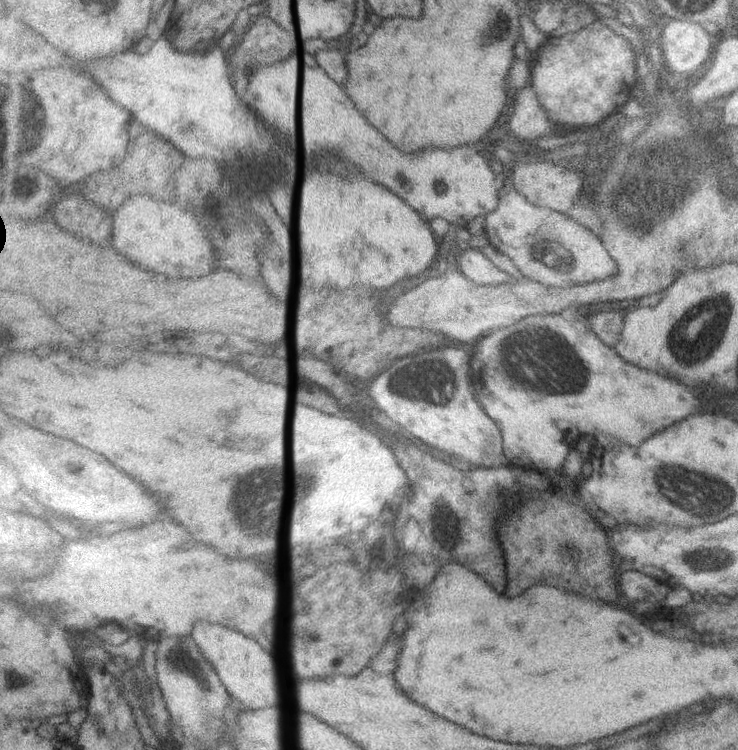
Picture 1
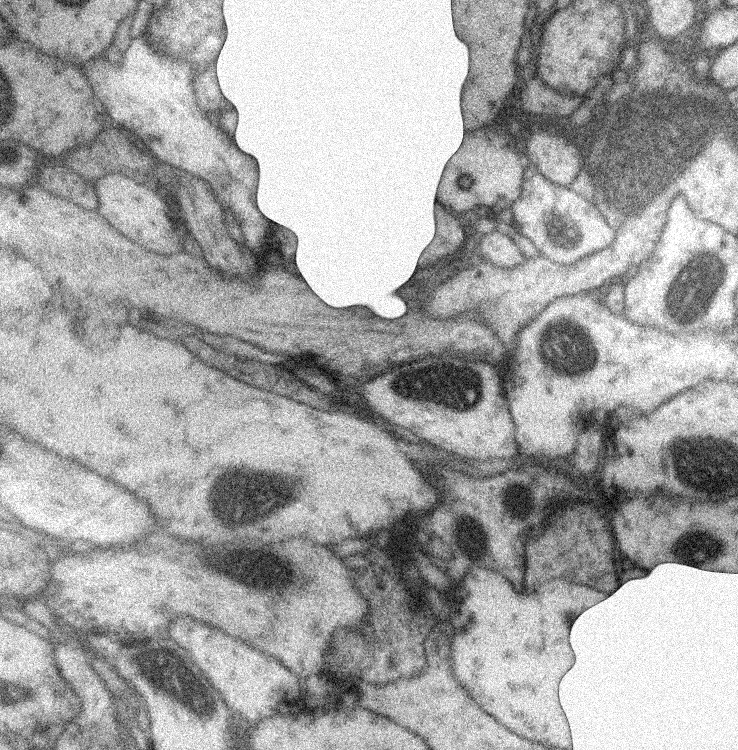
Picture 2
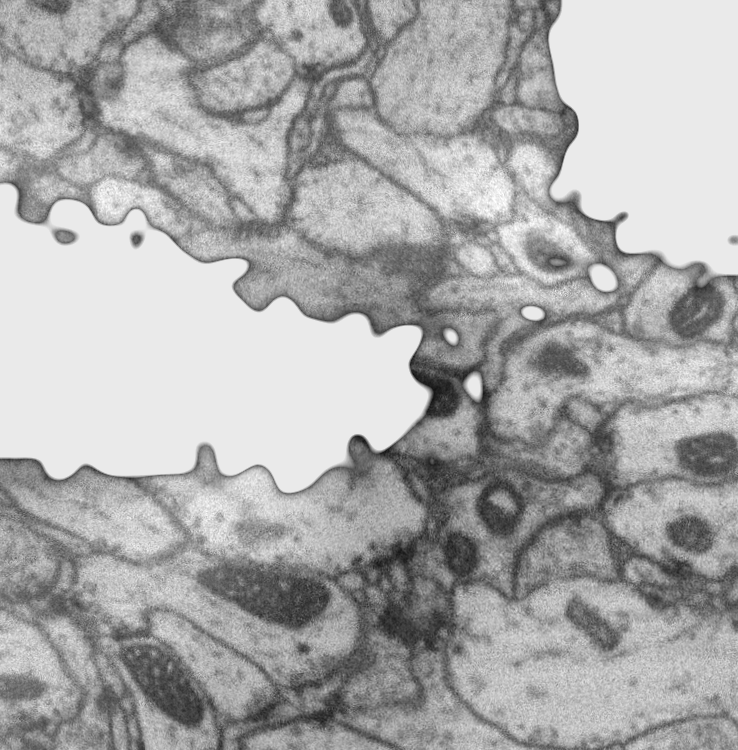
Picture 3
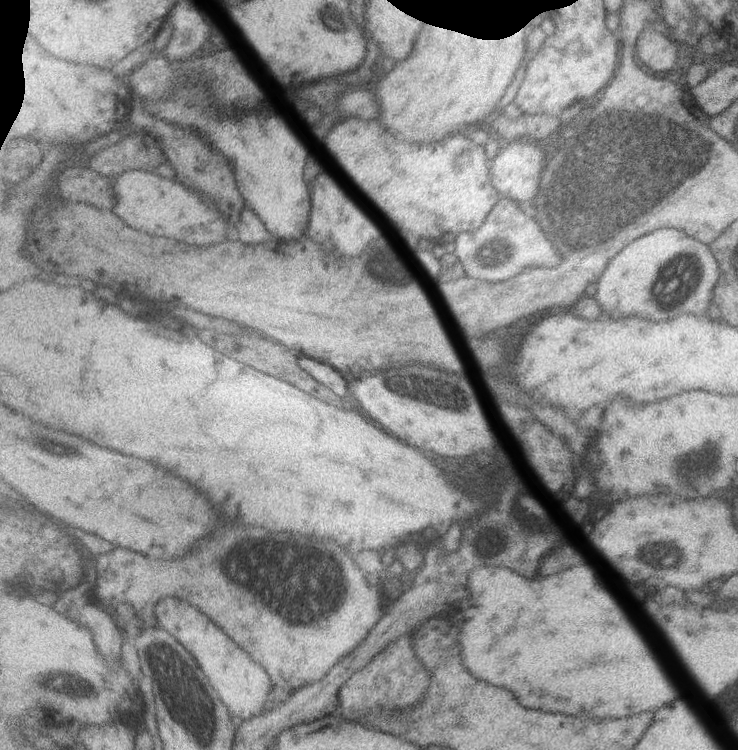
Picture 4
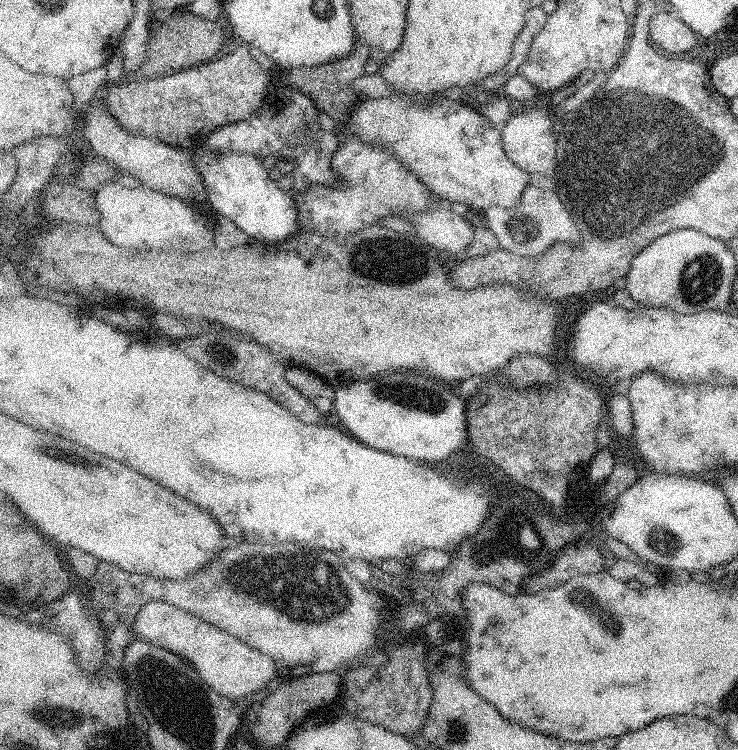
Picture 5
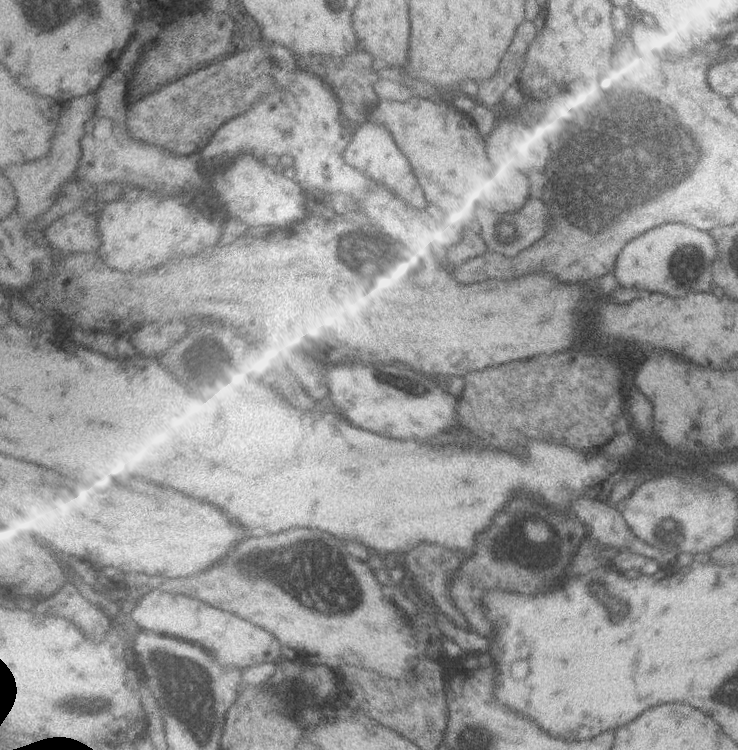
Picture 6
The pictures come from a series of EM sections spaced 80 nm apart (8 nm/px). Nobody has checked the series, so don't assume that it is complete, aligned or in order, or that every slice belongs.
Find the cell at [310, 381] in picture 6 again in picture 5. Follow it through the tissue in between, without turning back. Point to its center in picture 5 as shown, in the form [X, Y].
[318, 390]

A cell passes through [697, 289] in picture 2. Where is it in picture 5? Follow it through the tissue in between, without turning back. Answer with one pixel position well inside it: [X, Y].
[685, 271]

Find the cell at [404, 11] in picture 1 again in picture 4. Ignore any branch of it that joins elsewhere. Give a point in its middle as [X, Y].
[394, 22]

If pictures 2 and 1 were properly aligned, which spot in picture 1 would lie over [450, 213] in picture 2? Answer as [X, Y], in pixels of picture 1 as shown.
[423, 218]

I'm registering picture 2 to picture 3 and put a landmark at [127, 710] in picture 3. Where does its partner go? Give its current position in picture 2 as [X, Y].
[137, 713]

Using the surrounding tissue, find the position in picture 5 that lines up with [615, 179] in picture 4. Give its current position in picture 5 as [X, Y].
[638, 168]

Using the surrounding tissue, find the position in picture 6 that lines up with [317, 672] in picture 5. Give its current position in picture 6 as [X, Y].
[321, 659]

